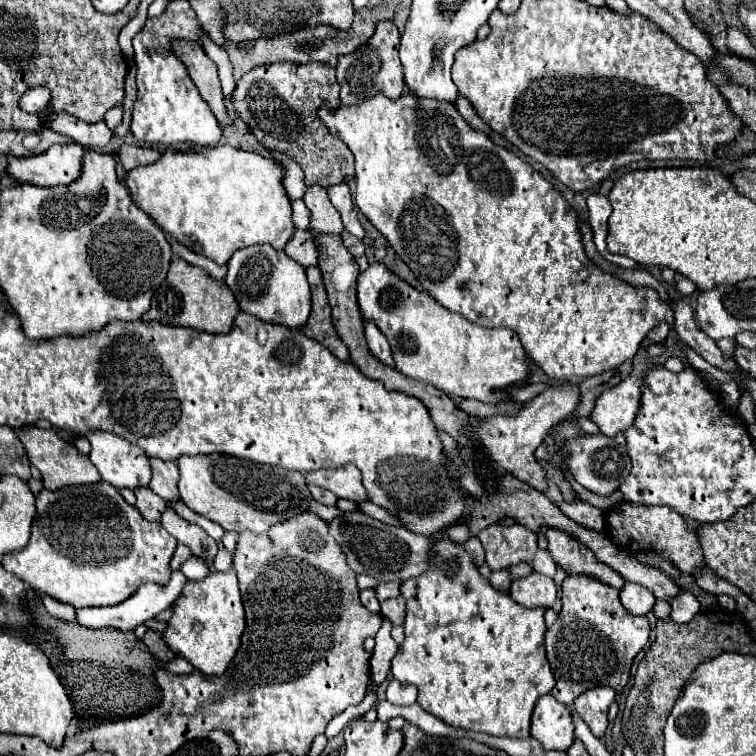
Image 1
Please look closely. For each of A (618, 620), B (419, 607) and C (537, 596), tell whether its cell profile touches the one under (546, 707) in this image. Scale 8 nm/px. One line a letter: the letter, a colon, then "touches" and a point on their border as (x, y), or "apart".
A: touches (559, 701)
B: touches (533, 710)
C: apart

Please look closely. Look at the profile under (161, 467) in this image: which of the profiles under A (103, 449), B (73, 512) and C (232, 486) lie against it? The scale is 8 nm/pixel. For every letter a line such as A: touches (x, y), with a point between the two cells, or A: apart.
A: touches (151, 472)
B: apart
C: touches (178, 480)

